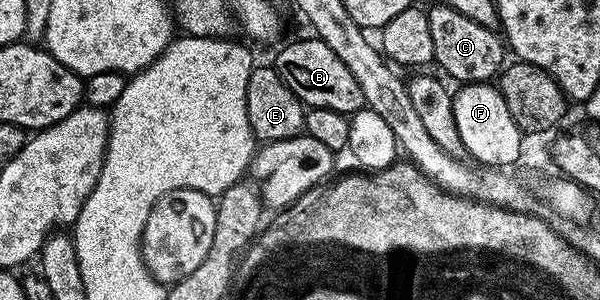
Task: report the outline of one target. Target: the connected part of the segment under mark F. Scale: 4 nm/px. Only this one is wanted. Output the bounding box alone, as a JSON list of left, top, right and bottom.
[453,82,523,170]

